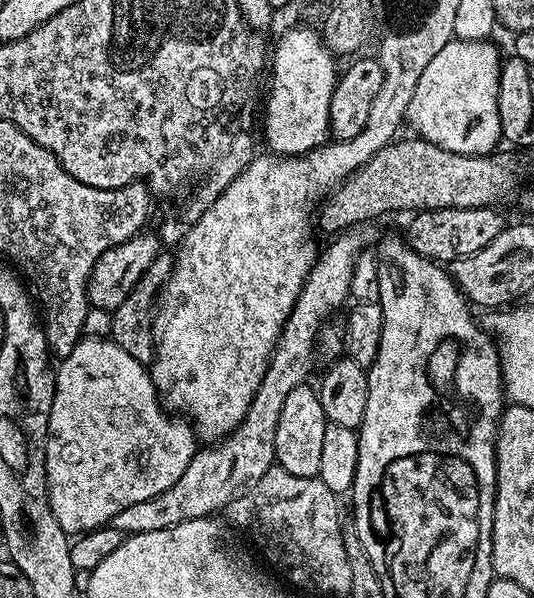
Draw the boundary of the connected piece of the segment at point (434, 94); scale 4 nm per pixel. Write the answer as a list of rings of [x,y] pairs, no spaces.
[[[455,37],[450,43],[443,45],[443,49],[439,49],[439,53],[431,57],[427,69],[419,73],[419,85],[415,85],[415,93],[411,96],[411,103],[407,105],[405,123],[413,126],[420,138],[451,153],[488,155],[496,152],[497,143],[502,142],[499,121],[499,77],[502,62],[503,55],[497,52],[493,41],[467,41]]]

